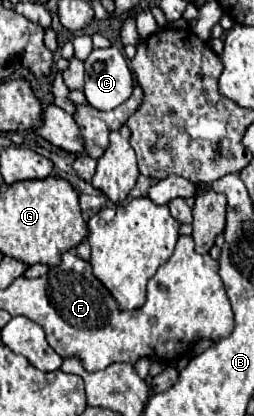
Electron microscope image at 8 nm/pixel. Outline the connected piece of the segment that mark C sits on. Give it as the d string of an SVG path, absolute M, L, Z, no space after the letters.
M116 47L94 49L84 61L84 67L84 93L92 107L112 111L132 95L134 79L126 57Z

